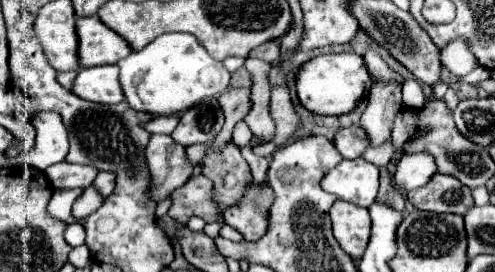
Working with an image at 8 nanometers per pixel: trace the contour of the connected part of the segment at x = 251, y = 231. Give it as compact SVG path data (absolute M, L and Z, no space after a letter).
M252 181L248 183L240 203L224 211L226 223L238 229L246 241L258 241L262 235L266 235L272 203L274 203L274 191L268 185L268 181L262 183Z

